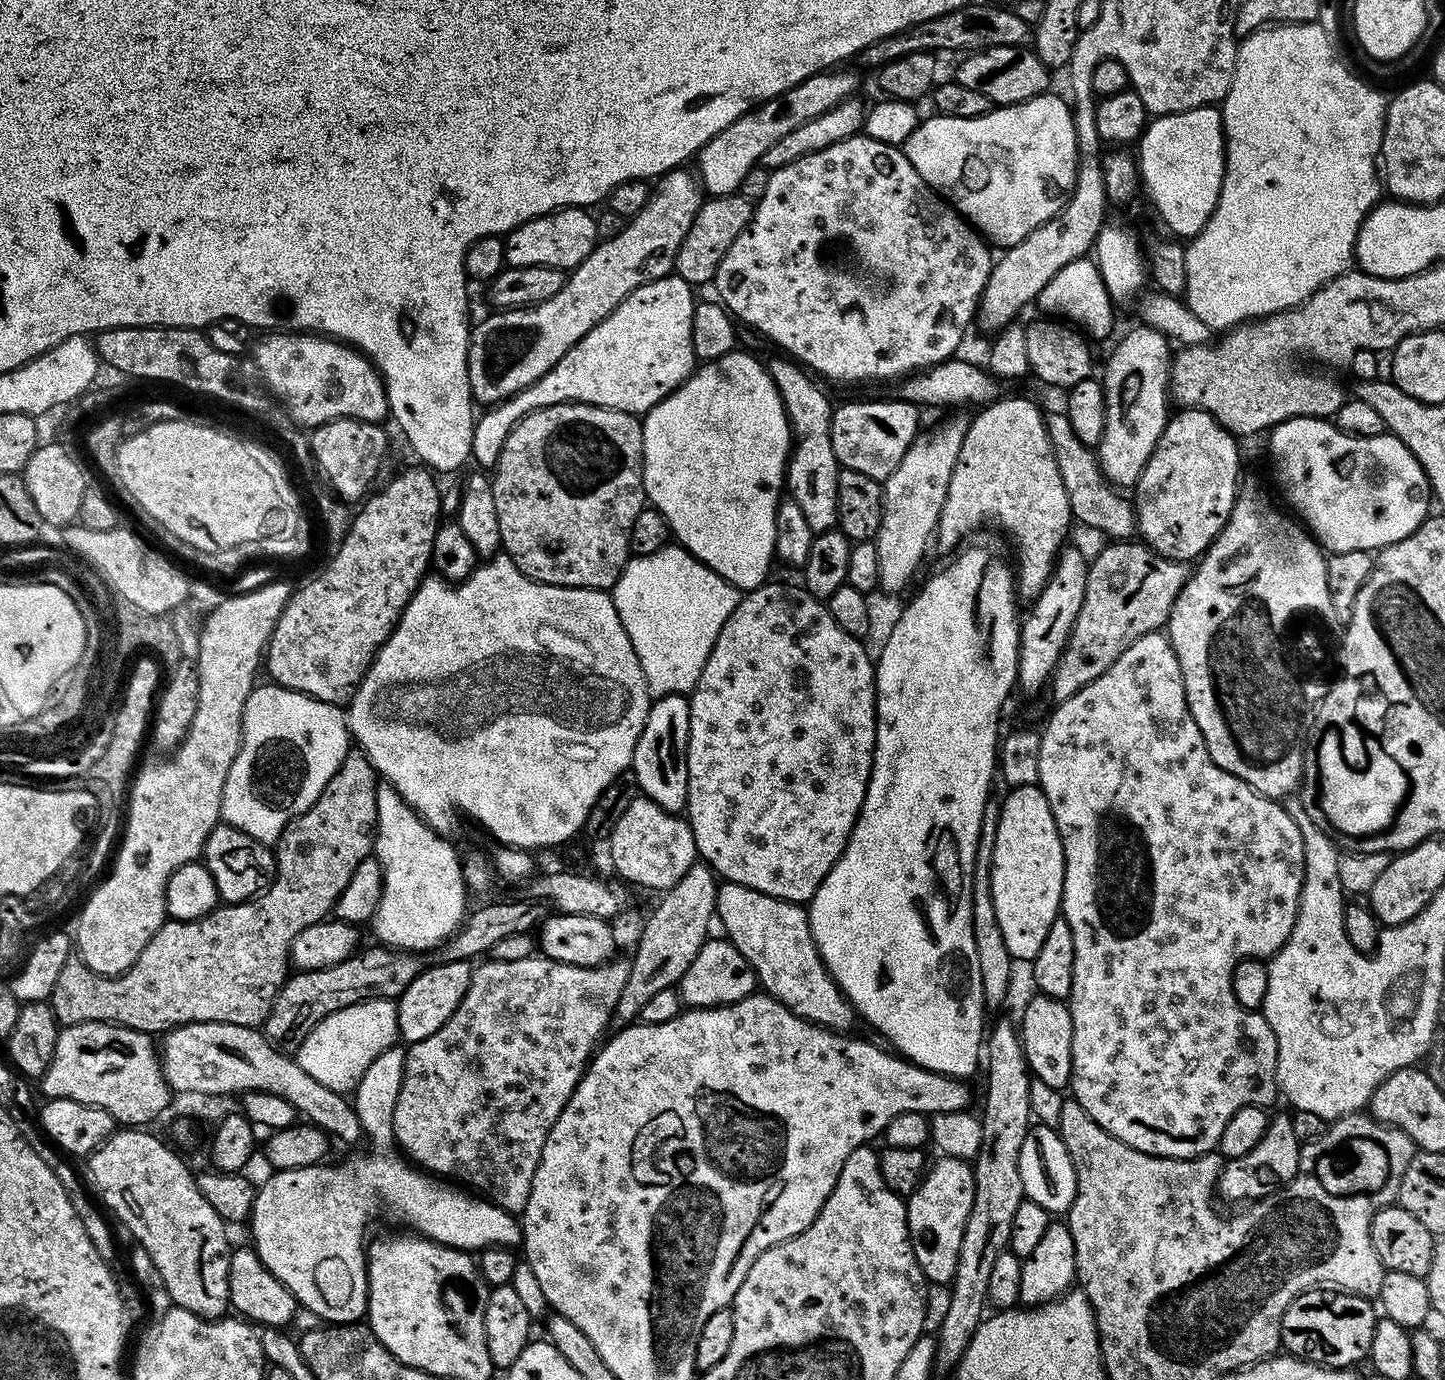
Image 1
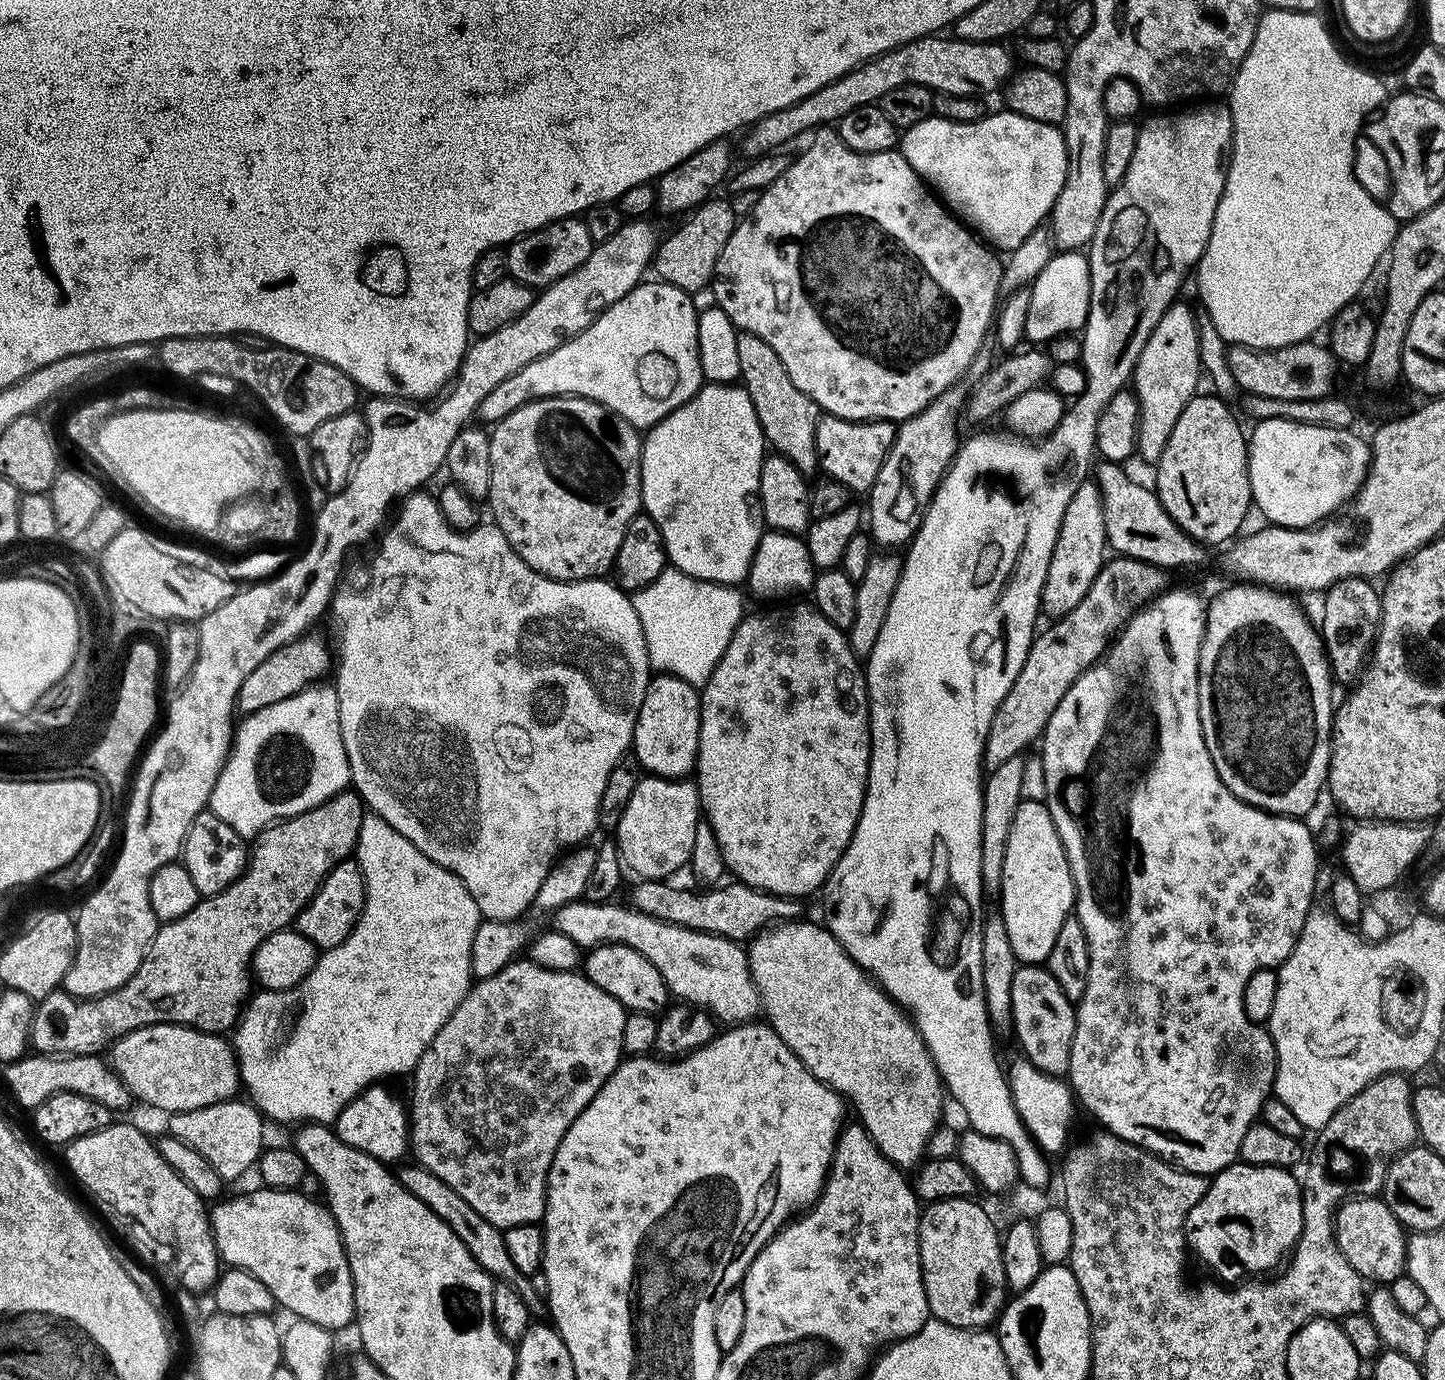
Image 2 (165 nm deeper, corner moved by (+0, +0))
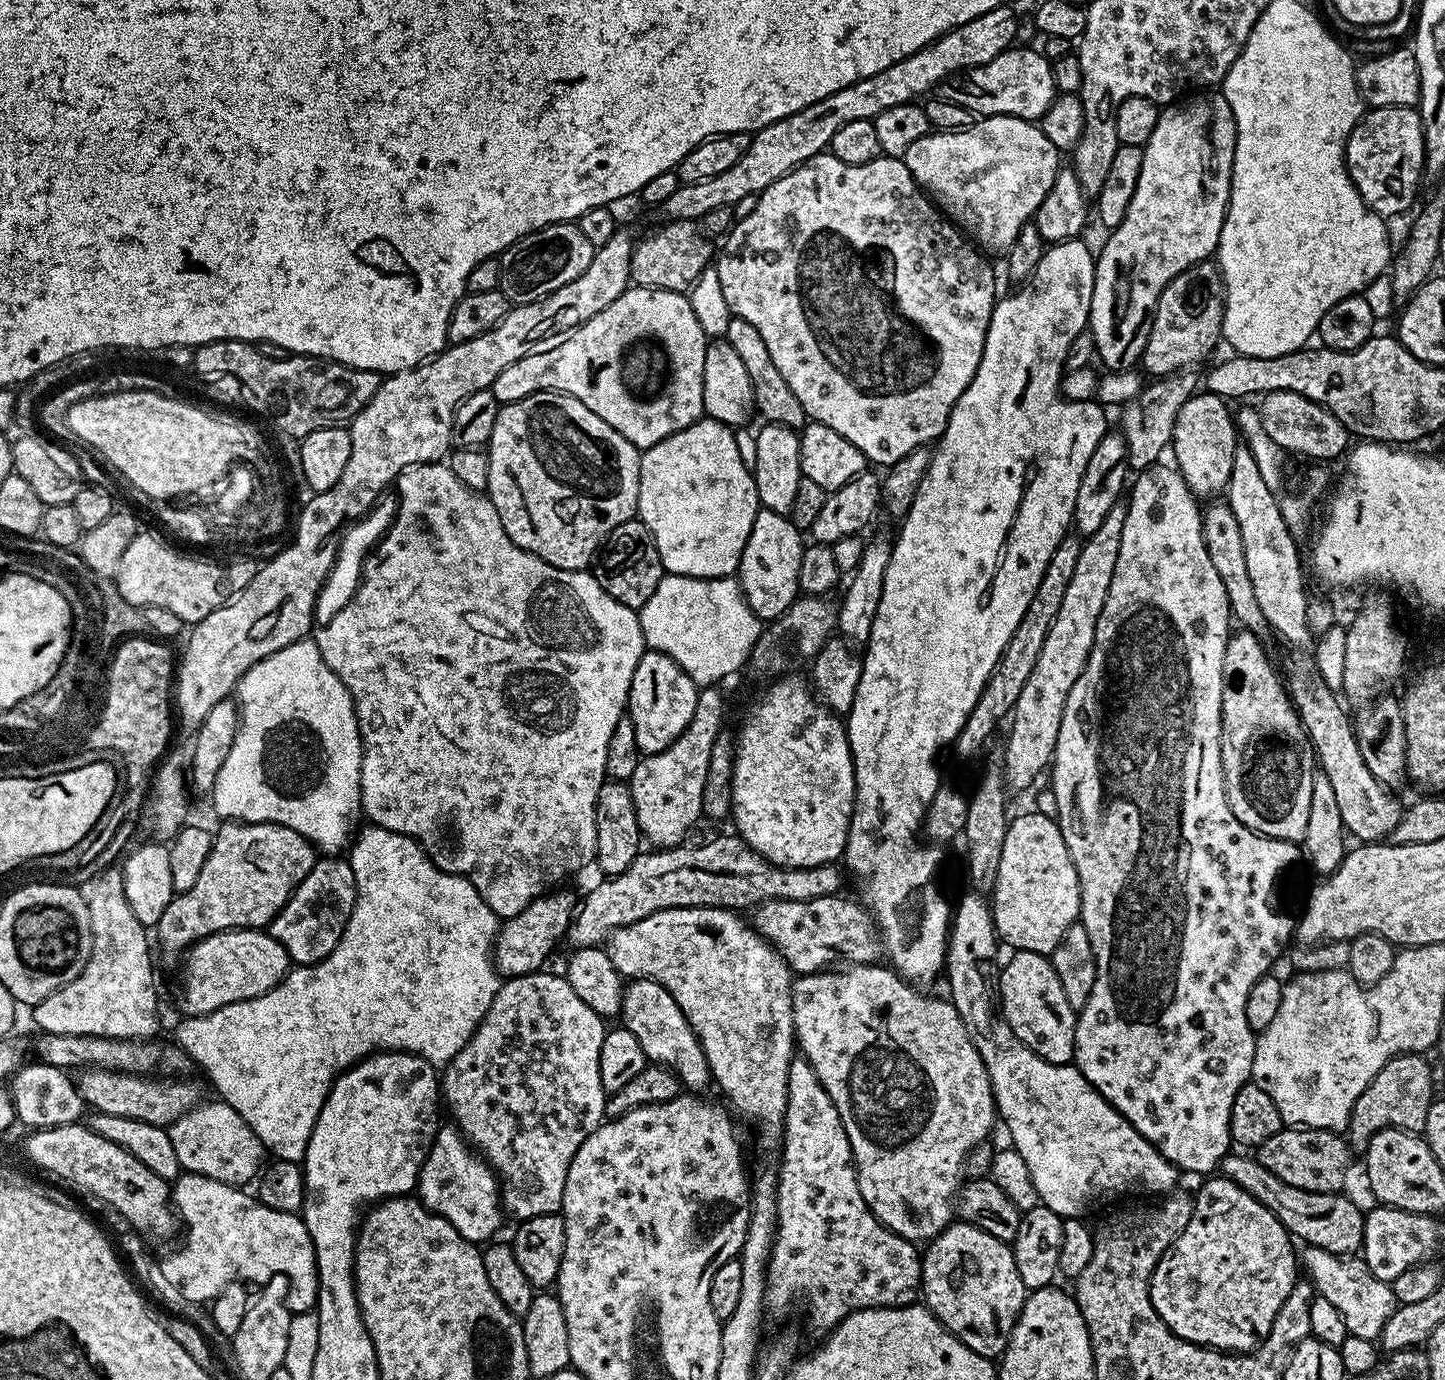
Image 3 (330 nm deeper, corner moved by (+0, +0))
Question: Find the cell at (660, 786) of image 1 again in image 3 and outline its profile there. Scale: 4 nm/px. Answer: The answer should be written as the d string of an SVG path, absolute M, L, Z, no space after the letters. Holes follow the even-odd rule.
M645 651L630 682L626 709L626 715L634 722L634 738L638 738L641 753L658 754L680 737L682 730L690 726L690 718L694 718L697 695L698 685L670 657Z

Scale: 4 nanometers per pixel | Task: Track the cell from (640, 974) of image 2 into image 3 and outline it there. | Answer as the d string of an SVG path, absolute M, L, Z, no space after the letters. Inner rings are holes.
M629 979L624 985L624 1002L620 1005L619 1019L623 1027L628 1028L638 1042L642 1042L645 1057L653 1065L672 1069L685 1089L700 1090L696 1088L710 1084L708 1063L700 1040L666 986L653 980Z

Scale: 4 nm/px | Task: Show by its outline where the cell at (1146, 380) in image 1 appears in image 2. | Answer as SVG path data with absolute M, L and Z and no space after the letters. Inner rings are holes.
M1173 302L1153 328L1149 340L1142 348L1141 356L1132 372L1130 388L1140 403L1140 430L1138 448L1142 453L1149 452L1152 458L1159 457L1161 450L1174 430L1174 422L1186 410L1186 406L1197 395L1202 379L1199 360L1197 313L1188 304Z

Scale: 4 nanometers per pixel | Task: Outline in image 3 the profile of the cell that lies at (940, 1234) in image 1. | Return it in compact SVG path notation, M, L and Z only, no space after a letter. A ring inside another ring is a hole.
M953 1222L927 1241L925 1248L928 1249L923 1249L920 1261L923 1303L942 1322L944 1329L953 1332L974 1354L989 1358L1003 1356L1029 1293L1018 1275L1018 1266L1014 1266L1014 1254L1006 1250L1005 1241L986 1234L986 1230L978 1230L973 1224Z

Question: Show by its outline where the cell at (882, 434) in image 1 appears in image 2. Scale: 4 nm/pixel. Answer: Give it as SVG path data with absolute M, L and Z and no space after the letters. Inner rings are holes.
M821 415L816 423L819 471L842 482L849 493L871 492L874 478L878 478L878 470L882 470L882 462L896 441L897 431L897 425L891 420L843 420L837 416Z

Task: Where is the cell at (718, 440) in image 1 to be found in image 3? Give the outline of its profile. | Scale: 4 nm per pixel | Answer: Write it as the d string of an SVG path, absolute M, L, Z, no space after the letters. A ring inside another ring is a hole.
M701 418L686 426L686 430L678 430L670 434L670 438L662 438L662 442L643 449L638 516L658 546L665 573L673 576L728 578L737 571L743 548L750 538L751 527L761 506L749 461L744 461L740 444L732 432L735 431L727 424Z

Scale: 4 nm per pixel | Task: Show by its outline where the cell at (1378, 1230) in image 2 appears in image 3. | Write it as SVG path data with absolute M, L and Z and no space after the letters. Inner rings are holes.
M1235 1154L1225 1156L1218 1165L1219 1171L1228 1180L1242 1186L1242 1190L1258 1198L1280 1219L1284 1229L1297 1241L1305 1240L1303 1242L1305 1245L1332 1252L1335 1256L1347 1257L1349 1254L1361 1251L1364 1243L1365 1213L1360 1212L1359 1206L1350 1197L1340 1192L1298 1190L1298 1186L1290 1186L1274 1178L1274 1174L1270 1174L1270 1170L1266 1170L1266 1166L1262 1166L1255 1155L1240 1155L1244 1156L1235 1156Z

